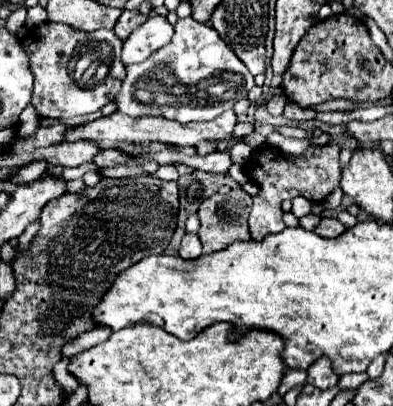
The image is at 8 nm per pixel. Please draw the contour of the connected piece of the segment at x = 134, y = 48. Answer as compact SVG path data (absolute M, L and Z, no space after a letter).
M150 16L124 40L124 48L122 48L124 66L144 62L156 50L166 46L172 34L174 34L174 26L166 20L166 16Z

